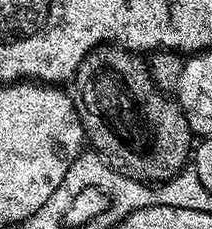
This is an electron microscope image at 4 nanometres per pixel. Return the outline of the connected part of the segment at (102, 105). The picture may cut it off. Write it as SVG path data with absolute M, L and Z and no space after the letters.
M98 47L87 53L81 61L75 74L76 81L75 108L81 128L85 131L88 144L93 144L90 145L92 152L107 162L116 173L127 175L127 179L160 183L171 180L190 164L195 135L189 130L187 119L176 100L151 79L144 56L120 47Z

